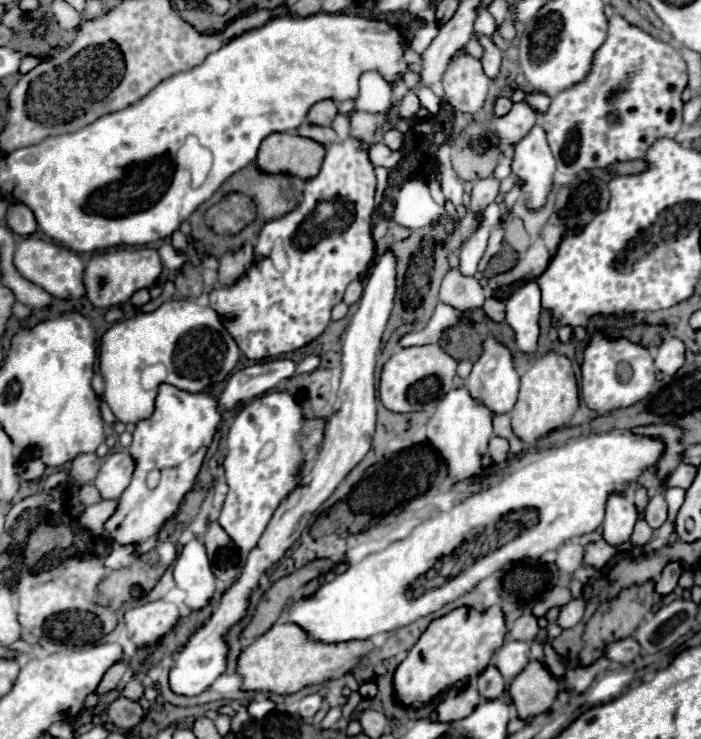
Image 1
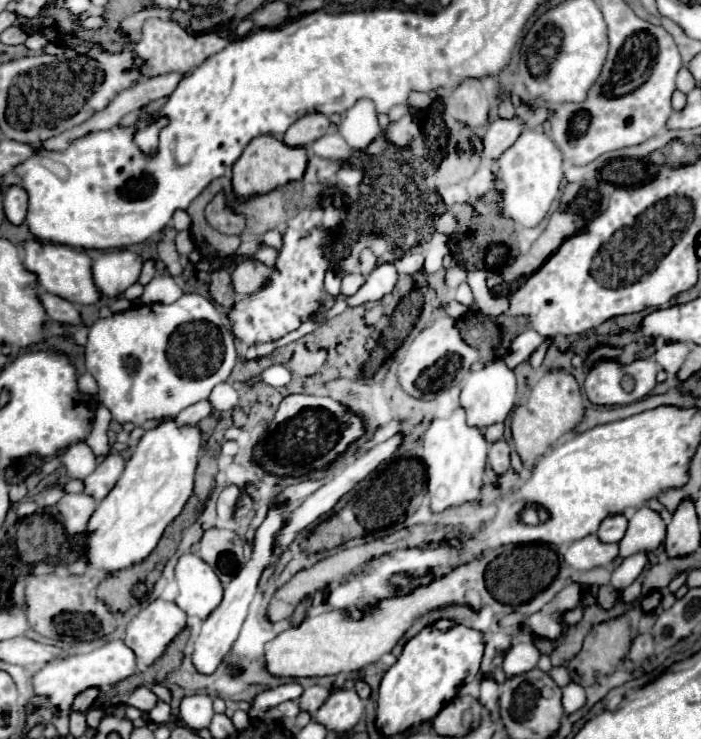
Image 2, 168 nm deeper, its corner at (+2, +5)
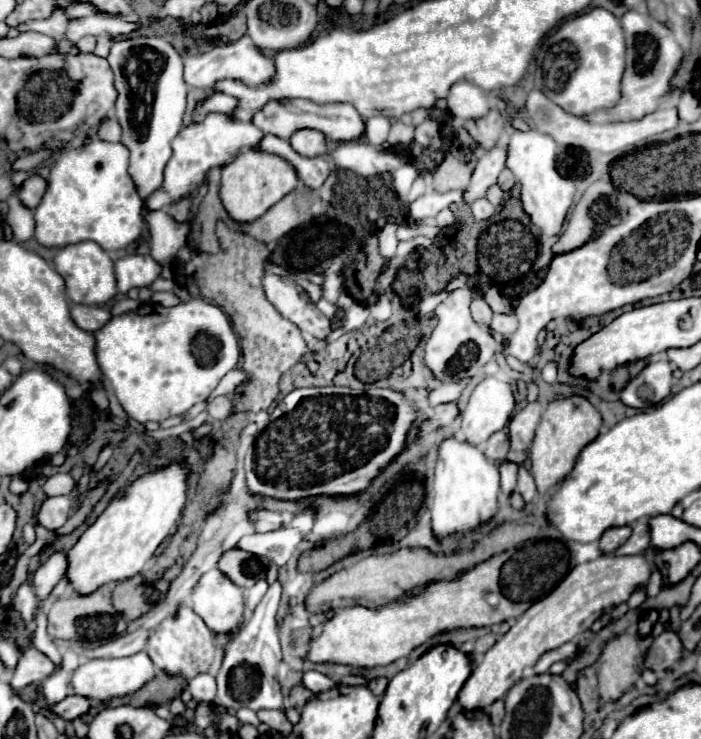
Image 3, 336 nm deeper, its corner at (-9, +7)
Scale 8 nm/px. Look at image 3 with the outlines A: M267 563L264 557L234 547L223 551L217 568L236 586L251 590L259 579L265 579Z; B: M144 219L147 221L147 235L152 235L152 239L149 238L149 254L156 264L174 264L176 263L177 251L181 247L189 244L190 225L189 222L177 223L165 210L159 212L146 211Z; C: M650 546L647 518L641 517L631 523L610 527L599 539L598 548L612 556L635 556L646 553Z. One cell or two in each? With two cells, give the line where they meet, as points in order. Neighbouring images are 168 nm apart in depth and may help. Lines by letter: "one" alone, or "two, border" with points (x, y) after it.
A: one
B: one
C: two, border (631, 525), (632, 529), (629, 537), (611, 553)

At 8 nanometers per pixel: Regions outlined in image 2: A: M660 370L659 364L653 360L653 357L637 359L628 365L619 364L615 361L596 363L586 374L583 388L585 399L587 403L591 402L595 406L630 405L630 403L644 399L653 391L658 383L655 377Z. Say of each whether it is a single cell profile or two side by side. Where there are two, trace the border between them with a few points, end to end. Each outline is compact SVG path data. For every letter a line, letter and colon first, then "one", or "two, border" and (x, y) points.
A: one

